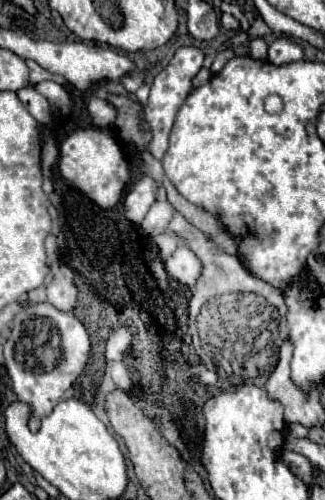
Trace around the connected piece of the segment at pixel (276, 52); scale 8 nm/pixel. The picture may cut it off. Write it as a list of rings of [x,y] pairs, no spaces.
[[[278,38],[268,49],[268,61],[274,65],[286,65],[300,59],[302,59],[302,49],[289,38]]]

